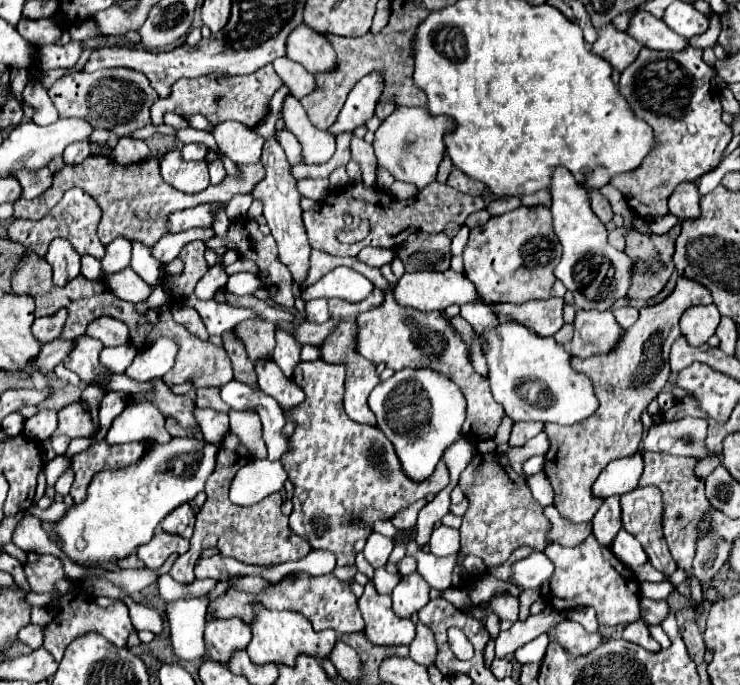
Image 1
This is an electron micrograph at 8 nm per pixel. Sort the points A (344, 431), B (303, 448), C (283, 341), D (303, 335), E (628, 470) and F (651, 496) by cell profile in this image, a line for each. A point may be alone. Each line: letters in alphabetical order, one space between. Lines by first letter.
A B
C
D
E
F

